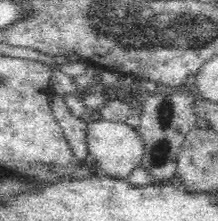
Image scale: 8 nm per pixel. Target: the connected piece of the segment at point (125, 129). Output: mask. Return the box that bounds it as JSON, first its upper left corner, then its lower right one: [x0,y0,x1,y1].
[86,120,144,179]

